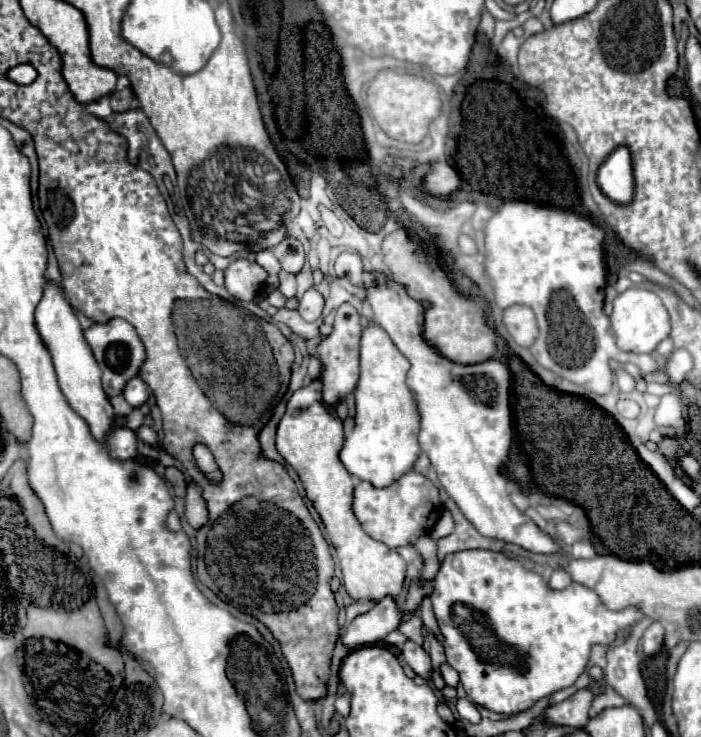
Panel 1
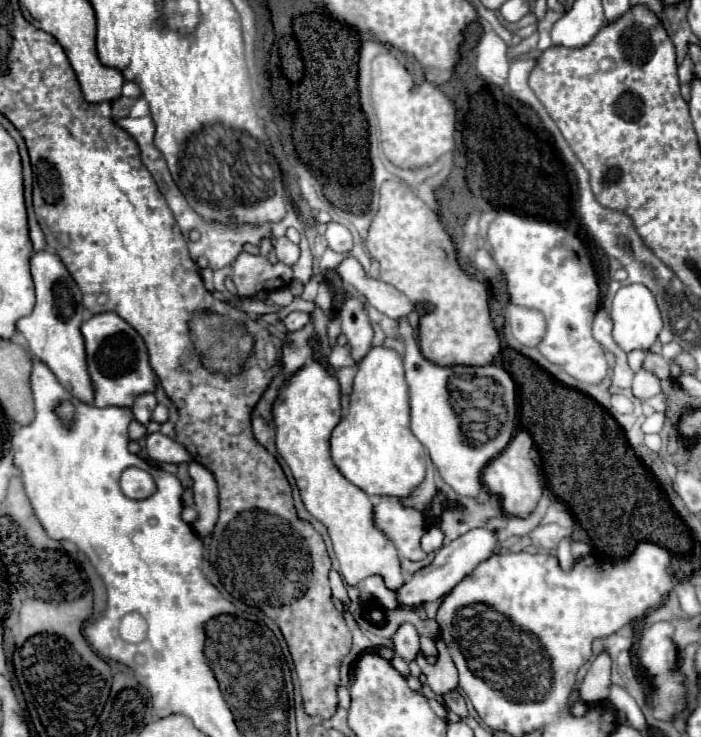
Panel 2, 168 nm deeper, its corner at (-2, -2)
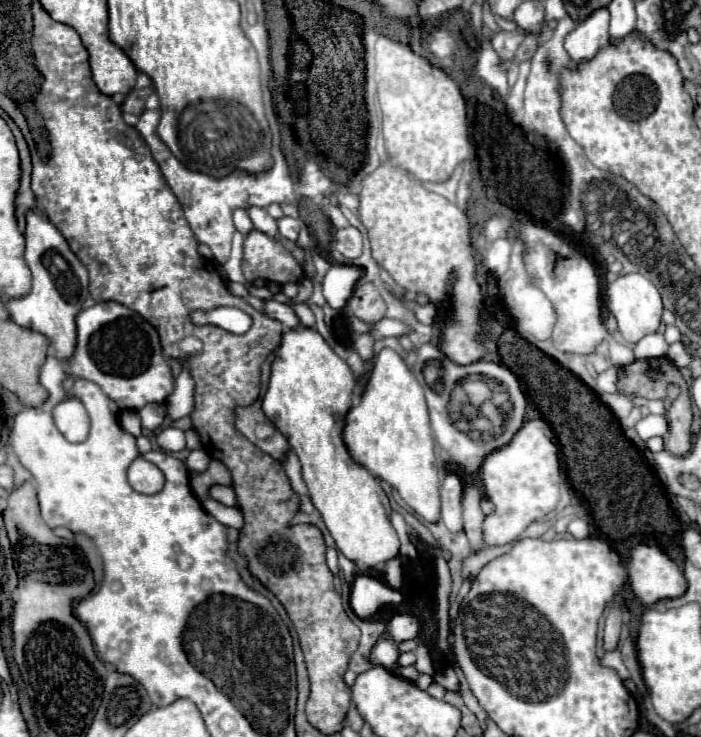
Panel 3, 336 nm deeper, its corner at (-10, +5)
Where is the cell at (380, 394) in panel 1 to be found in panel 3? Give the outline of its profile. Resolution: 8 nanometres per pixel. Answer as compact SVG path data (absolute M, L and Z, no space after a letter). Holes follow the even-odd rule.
M383 348L375 356L361 400L345 416L343 442L357 464L367 468L375 478L395 486L399 496L421 518L427 522L437 522L441 506L439 478L425 396L421 384L395 350Z

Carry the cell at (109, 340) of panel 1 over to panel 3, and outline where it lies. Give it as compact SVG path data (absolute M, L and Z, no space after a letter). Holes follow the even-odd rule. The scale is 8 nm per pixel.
M99 302L77 316L77 352L67 362L67 370L73 378L85 378L99 384L101 390L113 398L121 410L141 410L145 404L165 402L173 392L173 374L161 352L157 330L137 312L119 302Z

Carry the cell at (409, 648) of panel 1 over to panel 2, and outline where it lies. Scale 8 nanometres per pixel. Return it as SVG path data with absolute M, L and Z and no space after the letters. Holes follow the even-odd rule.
M403 623L391 637L393 649L405 661L413 661L419 653L419 633L411 623Z

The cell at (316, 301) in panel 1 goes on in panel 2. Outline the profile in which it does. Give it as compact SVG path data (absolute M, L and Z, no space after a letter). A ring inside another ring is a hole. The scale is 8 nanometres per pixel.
M295 311L295 313L289 313L285 319L283 319L283 325L287 331L297 331L301 327L305 327L309 323L309 315L307 313L301 313L301 311Z

